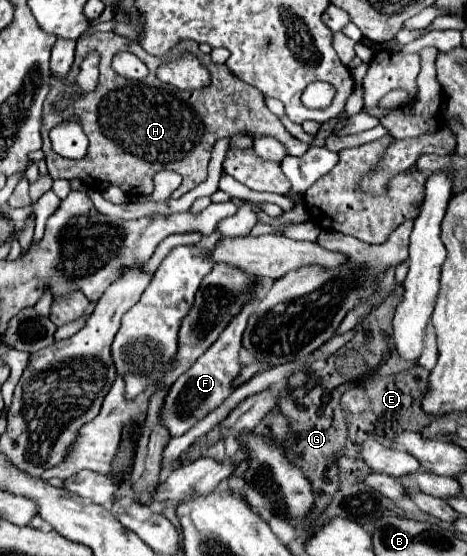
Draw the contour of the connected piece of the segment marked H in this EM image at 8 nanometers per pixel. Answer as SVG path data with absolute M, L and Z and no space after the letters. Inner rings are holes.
M93 32L77 40L75 62L71 66L67 78L69 86L65 92L69 92L75 86L75 74L79 74L79 64L83 62L83 56L87 52L99 52L101 56L99 84L95 92L77 96L65 110L55 112L55 100L63 96L63 92L53 88L43 108L41 149L45 152L49 176L53 180L77 178L87 188L97 192L103 192L109 186L119 186L127 196L139 196L153 192L153 176L157 172L173 170L183 176L181 186L173 192L173 198L181 198L185 192L193 190L197 184L207 180L207 166L211 160L211 152L215 142L221 138L233 138L235 134L241 132L247 132L253 138L265 134L277 138L285 146L289 156L303 156L307 152L307 144L291 136L281 124L281 120L269 112L263 94L259 90L233 76L225 64L213 64L207 54L199 52L199 44L195 44L193 40L179 42L175 50L169 52L169 56L171 60L177 60L183 54L191 52L195 58L201 60L201 64L211 74L211 84L201 90L175 90L173 86L159 82L155 70L161 66L161 58L143 52L143 48L137 42L117 36L115 32ZM121 50L139 56L149 68L149 78L133 82L115 74L111 68L111 58ZM65 112L71 112L71 116L79 116L79 120L83 122L83 130L89 138L89 150L81 160L63 158L55 154L51 148L49 130L59 122L63 122Z

